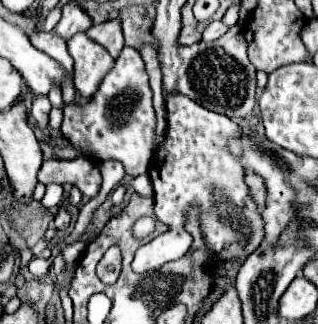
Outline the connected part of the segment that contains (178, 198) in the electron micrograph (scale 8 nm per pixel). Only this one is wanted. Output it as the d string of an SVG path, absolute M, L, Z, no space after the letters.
M165 87L163 99L167 131L149 165L149 177L155 189L155 217L157 221L185 219L185 209L197 203L201 207L205 243L223 263L239 263L261 245L265 235L261 211L249 197L243 181L245 169L239 159L233 159L233 155L225 151L227 139L237 135L239 125L225 115L201 107L187 95L169 93Z

